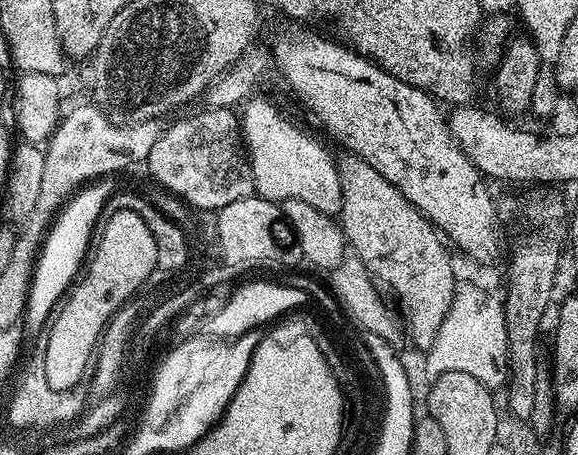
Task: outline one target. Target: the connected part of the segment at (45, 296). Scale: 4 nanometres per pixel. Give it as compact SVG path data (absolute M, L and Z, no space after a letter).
M98 179L78 189L65 202L64 209L57 214L51 228L46 232L41 256L37 258L37 267L33 271L33 281L29 284L29 298L25 301L23 326L25 325L25 333L29 339L40 336L41 329L47 325L51 314L80 274L83 262L90 252L95 230L102 220L105 204L115 192L115 186L111 182L109 179Z

